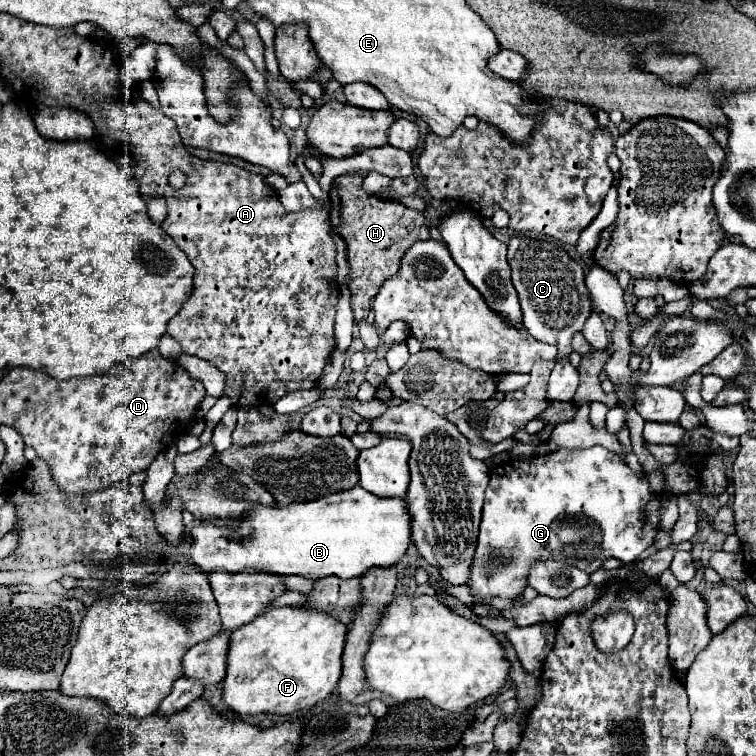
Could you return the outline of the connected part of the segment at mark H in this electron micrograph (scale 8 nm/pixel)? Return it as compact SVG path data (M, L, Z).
M344 174L334 180L330 190L332 210L330 224L338 236L344 238L348 250L348 266L350 266L350 290L352 290L352 312L354 322L358 324L368 316L370 300L376 296L382 282L394 276L400 268L400 260L414 242L430 238L428 224L422 212L412 210L400 202L378 200L372 194L362 192L362 178L366 174Z

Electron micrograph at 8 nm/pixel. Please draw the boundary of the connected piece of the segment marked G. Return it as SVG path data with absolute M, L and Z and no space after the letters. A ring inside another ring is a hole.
M602 446L548 452L524 460L510 460L492 468L482 508L478 544L470 566L470 578L466 582L474 604L484 604L490 598L514 600L514 596L524 592L528 586L530 564L542 560L562 560L588 572L598 570L608 558L618 558L624 564L634 562L654 542L660 522L658 508L660 502L648 490L648 480L636 478L618 454Z

